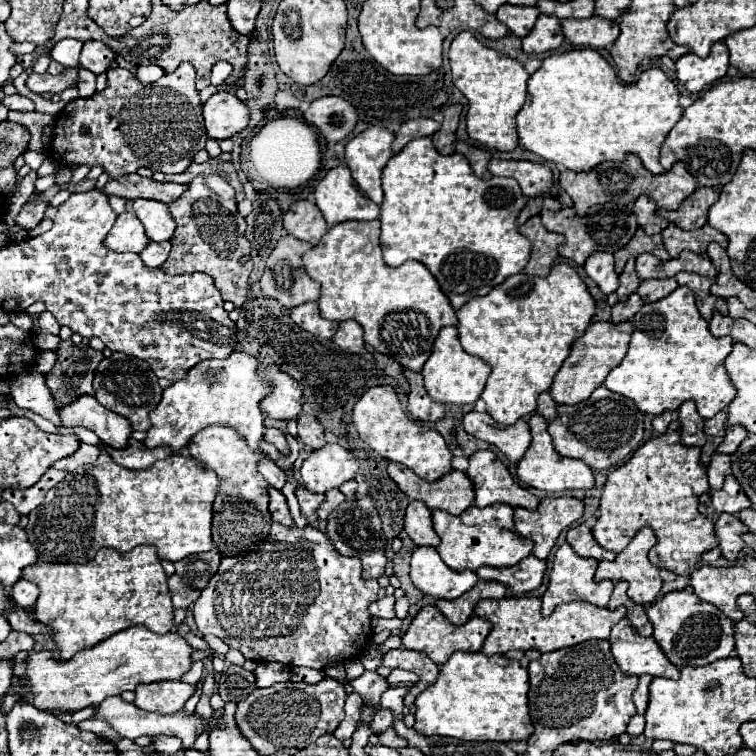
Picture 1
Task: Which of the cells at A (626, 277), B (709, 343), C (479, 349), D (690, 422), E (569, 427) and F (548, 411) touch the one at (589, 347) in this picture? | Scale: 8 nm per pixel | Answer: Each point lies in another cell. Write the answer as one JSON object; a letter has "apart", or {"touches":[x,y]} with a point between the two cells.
{"A":"apart","B":{"touches":[625,353]},"C":{"touches":[568,354]},"D":"apart","E":{"touches":[582,400]},"F":{"touches":[551,397]}}

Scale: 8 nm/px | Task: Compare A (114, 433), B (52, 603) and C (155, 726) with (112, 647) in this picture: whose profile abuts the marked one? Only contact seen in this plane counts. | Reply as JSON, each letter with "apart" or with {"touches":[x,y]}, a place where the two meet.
{"A":"apart","B":{"touches":[112,636]},"C":{"touches":[107,697]}}

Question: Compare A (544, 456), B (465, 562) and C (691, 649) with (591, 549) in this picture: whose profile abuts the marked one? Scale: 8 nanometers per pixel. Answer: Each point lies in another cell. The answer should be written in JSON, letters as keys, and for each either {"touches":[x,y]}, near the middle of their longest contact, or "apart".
{"A":"apart","B":"apart","C":"apart"}

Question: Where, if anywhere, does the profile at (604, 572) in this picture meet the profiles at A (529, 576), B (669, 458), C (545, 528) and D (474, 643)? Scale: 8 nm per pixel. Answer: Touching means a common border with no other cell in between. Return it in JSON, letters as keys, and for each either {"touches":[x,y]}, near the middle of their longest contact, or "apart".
{"A":"apart","B":{"touches":[635,534]},"C":"apart","D":"apart"}

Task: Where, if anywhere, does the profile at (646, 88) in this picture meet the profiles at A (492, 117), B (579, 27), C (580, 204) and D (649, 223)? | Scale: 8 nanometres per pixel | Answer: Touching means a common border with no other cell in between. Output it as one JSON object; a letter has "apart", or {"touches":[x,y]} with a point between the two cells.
{"A":{"touches":[519,110]},"B":{"touches":[588,47]},"C":{"touches":[619,161]},"D":"apart"}

